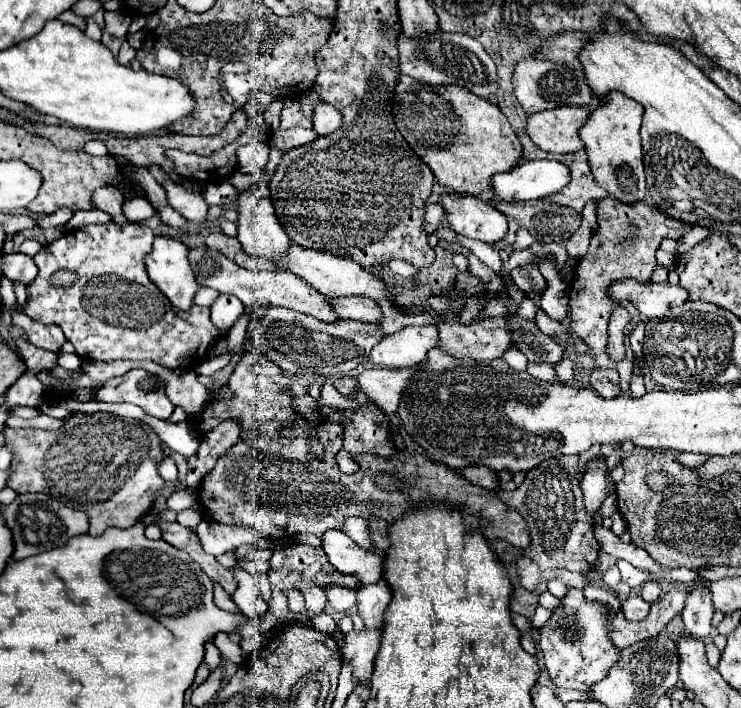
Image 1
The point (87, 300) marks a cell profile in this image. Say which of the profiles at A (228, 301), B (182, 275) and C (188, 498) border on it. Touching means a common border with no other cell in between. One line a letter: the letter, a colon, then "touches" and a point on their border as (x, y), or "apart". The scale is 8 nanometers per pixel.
A: touches (212, 322)
B: touches (156, 285)
C: apart

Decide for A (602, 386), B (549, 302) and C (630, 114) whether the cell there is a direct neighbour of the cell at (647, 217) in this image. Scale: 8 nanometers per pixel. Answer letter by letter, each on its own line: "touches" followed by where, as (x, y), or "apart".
A: touches (616, 372)
B: touches (568, 301)
C: touches (623, 202)

